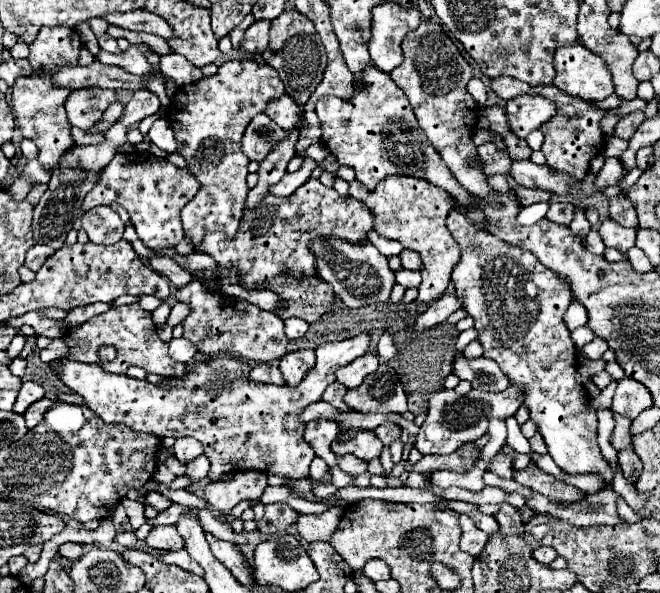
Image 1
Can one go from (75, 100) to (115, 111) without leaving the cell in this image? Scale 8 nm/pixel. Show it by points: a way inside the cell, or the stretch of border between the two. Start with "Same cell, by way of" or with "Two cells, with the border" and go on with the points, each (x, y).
Two cells, with the border (90, 131), (93, 127), (96, 127), (96, 124), (100, 123), (100, 120), (103, 120), (104, 112), (117, 100)

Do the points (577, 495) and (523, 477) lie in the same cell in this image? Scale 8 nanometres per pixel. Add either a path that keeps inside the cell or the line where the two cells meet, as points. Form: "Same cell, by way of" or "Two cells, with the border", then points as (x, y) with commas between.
Same cell, by way of (550, 489)

